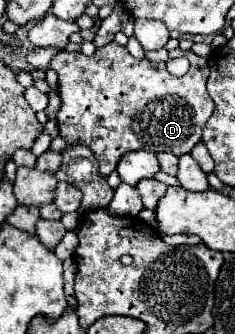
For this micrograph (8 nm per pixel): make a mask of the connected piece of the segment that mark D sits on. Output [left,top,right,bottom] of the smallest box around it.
[51,42,213,178]

